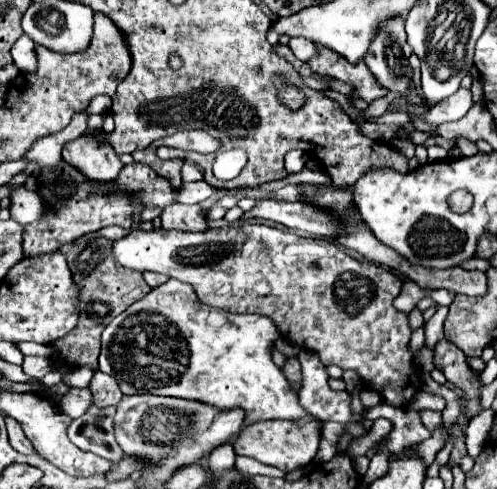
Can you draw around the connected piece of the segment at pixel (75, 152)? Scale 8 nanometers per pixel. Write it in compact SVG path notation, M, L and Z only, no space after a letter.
M77 138L65 144L63 160L95 182L113 182L123 170L123 162L113 148L99 144L95 138Z

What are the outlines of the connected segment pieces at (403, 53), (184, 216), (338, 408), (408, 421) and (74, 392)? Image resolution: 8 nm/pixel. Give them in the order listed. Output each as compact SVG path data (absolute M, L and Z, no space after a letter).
M403 18L383 24L365 56L365 64L377 82L395 94L407 94L411 84L411 66L407 58L413 50L407 44L403 24Z
M173 204L165 208L161 212L161 226L183 232L199 232L207 228L199 204Z
M301 350L299 362L303 368L303 384L299 394L299 404L315 418L323 418L323 422L351 422L355 416L351 414L351 394L341 390L335 392L327 384L326 367L315 352Z
M383 402L383 404L375 406L375 408L367 408L367 410L363 412L363 418L365 418L365 422L367 422L365 428L369 430L371 424L373 424L373 420L377 420L379 416L393 422L393 430L389 432L389 440L387 440L389 450L391 450L393 454L399 454L399 452L402 452L405 448L411 448L411 446L423 442L423 440L429 438L429 434L431 434L431 432L423 426L421 416L419 416L415 410L411 410L409 406L395 408L395 406L391 406L391 404Z
M69 388L69 392L61 400L61 410L69 418L79 418L87 410L89 404L91 404L91 392L89 392L89 388L85 388L85 390Z

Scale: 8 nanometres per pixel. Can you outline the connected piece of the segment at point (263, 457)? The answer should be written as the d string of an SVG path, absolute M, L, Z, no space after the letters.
M265 420L265 422L253 422L251 426L243 428L239 436L233 440L235 454L255 458L263 464L275 466L283 472L291 472L297 468L305 468L317 454L321 442L321 422L309 420L305 424L291 422L291 420Z

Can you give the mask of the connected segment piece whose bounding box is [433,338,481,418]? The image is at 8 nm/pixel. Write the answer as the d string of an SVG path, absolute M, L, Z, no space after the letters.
M443 338L435 346L433 356L435 356L435 368L441 370L449 382L453 382L455 386L459 386L463 390L467 418L477 416L481 412L481 406L479 406L479 400L477 400L479 384L477 384L471 368L465 362L463 350L459 350L455 344L451 344L449 340Z

